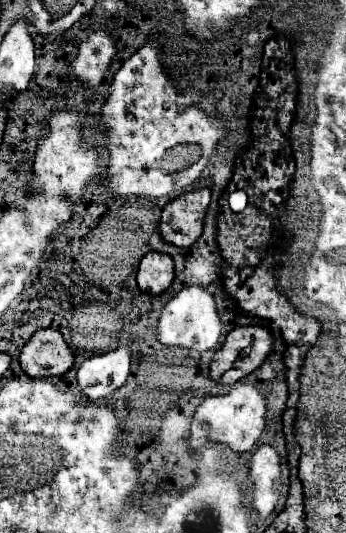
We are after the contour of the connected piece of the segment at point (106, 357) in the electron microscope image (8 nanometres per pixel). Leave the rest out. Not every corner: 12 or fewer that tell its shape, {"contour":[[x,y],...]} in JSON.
{"contour":[[130,345],[94,355],[76,371],[92,403],[130,375]]}

